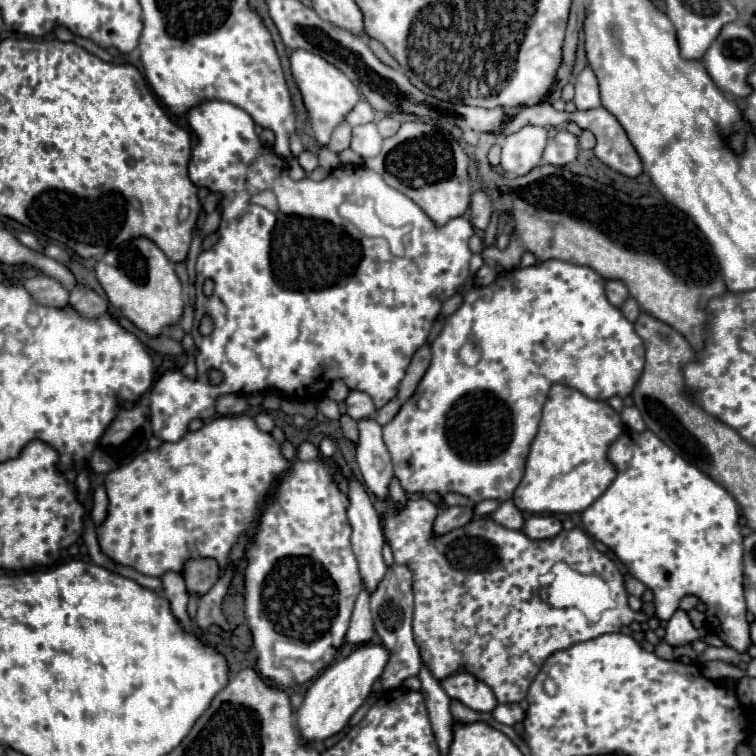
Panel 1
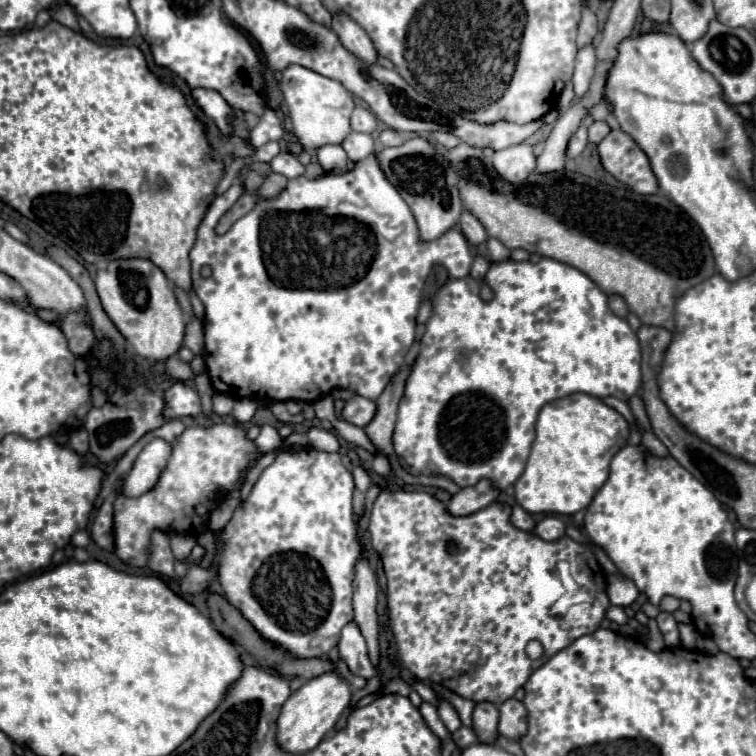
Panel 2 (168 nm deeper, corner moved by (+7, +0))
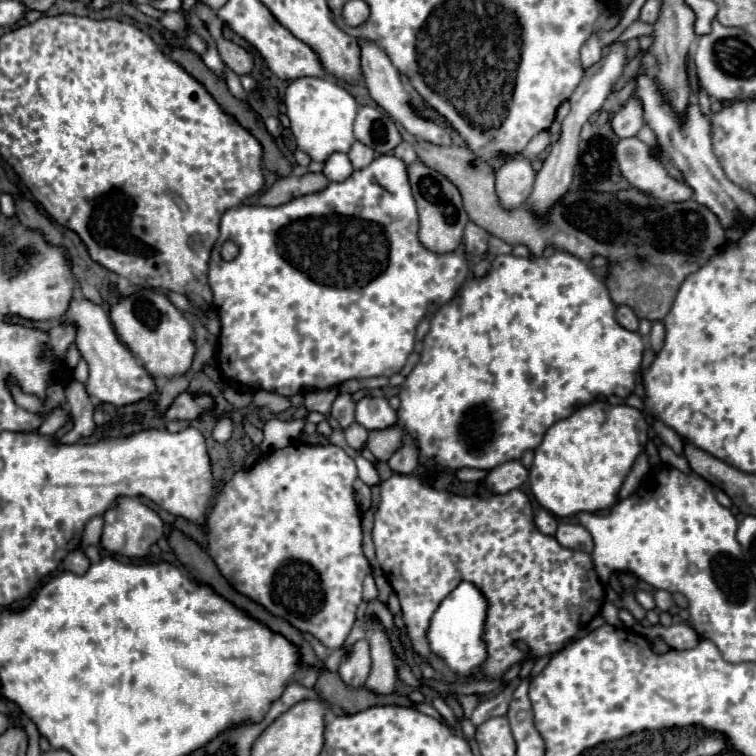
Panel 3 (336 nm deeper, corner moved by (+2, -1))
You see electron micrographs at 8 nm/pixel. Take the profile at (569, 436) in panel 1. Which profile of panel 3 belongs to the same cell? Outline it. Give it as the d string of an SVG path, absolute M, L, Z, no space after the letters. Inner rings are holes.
M592 402L586 406L578 406L576 412L566 418L558 420L544 436L542 444L534 450L534 464L530 468L530 488L536 502L550 510L556 516L572 516L578 512L598 512L610 508L618 500L620 486L628 476L630 468L638 454L644 452L648 442L648 424L640 410L630 408L626 404L610 406L608 402Z

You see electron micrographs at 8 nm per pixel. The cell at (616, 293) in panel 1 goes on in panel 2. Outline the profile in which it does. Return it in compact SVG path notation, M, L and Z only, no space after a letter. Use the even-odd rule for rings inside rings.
M609 295L609 307L617 317L625 317L627 315L627 303L619 295Z

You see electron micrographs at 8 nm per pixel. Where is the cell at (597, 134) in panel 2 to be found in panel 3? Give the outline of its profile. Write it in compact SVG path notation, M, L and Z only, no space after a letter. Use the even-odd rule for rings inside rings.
M630 96L628 102L612 118L612 130L616 132L616 136L628 138L636 136L642 126L644 126L642 100L638 100L638 96Z

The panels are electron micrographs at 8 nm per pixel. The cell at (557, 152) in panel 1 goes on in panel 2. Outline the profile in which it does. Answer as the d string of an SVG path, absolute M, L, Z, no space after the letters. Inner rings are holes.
M579 127L571 137L569 137L569 147L567 147L567 157L573 159L577 157L587 145L587 129L585 127Z

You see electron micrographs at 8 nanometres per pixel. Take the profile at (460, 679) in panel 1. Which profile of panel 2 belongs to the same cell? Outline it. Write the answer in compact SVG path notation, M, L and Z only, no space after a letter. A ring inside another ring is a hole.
M475 703L473 709L473 729L477 733L477 739L483 743L493 743L497 737L497 721L499 711L493 703Z

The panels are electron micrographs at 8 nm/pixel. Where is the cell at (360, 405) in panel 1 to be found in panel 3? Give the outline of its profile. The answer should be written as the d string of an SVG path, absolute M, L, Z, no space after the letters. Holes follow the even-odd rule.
M368 396L356 404L356 422L366 430L384 430L394 426L398 422L398 416L386 398Z

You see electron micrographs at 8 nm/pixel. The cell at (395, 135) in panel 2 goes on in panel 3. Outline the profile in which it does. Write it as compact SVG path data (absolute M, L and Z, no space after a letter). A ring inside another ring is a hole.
M402 142L402 144L400 144L396 150L394 150L394 156L398 156L400 160L404 160L406 164L412 164L412 162L418 158L410 142Z

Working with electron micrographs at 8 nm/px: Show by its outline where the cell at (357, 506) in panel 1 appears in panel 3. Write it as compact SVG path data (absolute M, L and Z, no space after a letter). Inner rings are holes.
M368 620L368 626L372 628L372 636L368 638L372 670L366 680L366 688L374 694L392 694L396 690L396 668L392 662L390 642L384 632L374 624L374 620Z

